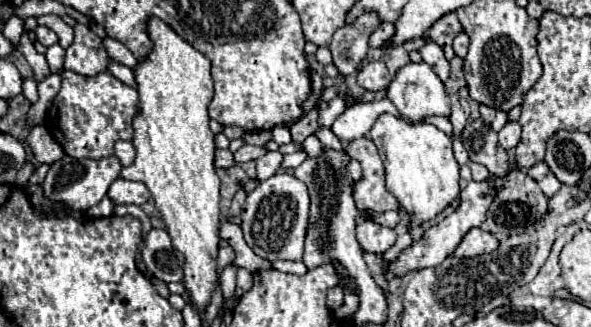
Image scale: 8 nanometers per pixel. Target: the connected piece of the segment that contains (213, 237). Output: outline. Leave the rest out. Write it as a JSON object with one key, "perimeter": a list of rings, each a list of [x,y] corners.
{"perimeter":[[[156,16],[148,18],[146,32],[152,40],[152,48],[142,60],[138,60],[134,68],[134,78],[140,94],[138,112],[132,122],[132,144],[136,148],[136,160],[132,166],[122,170],[122,178],[138,180],[150,190],[174,248],[178,248],[186,256],[184,286],[188,290],[188,296],[200,310],[204,310],[216,286],[216,256],[220,242],[220,178],[214,168],[214,134],[208,126],[208,104],[214,94],[210,78],[210,60],[202,56],[196,48],[192,48],[186,40],[182,40],[182,36],[178,36],[164,20]]]}

